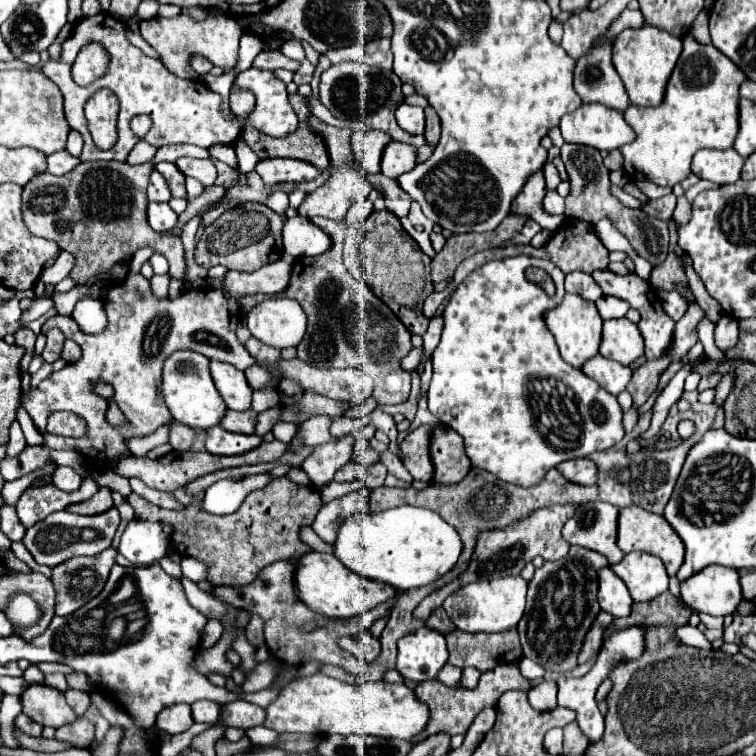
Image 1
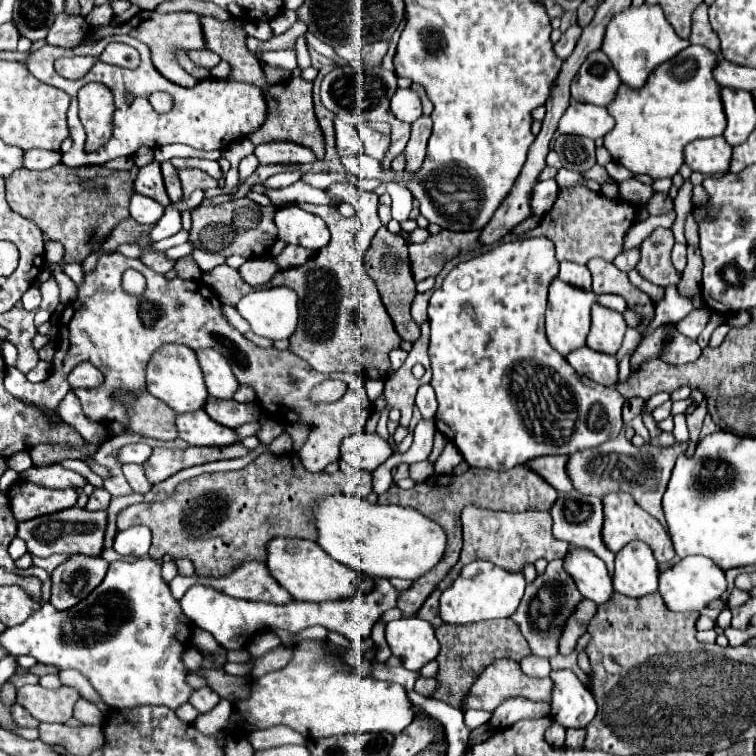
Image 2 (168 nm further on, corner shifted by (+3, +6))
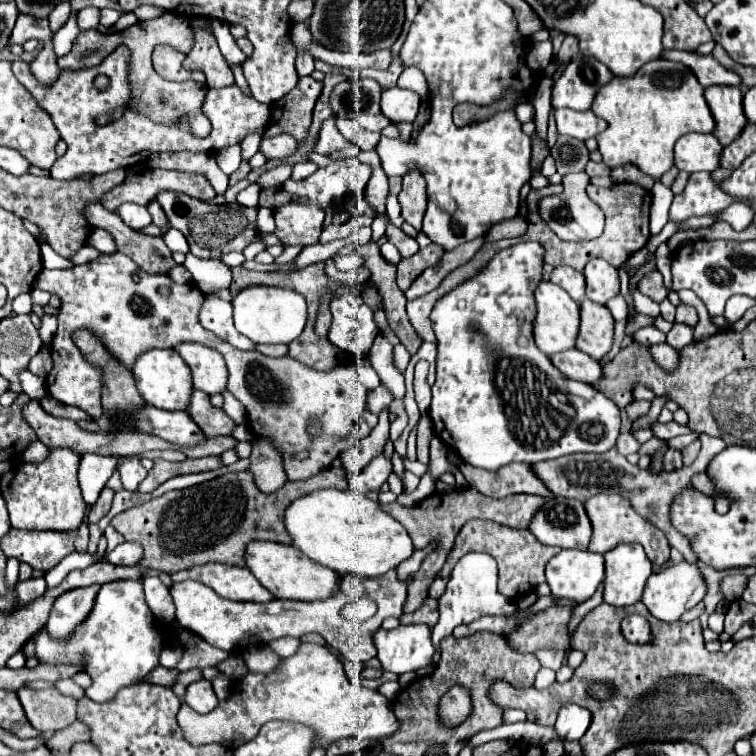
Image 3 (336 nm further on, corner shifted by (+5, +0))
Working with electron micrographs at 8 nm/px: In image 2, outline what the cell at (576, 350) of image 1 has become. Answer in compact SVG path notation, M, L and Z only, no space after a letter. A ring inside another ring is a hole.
M558 276L552 280L548 288L548 308L546 308L546 336L554 350L562 356L586 344L586 336L590 332L590 308L596 302L594 292L586 292L562 282Z

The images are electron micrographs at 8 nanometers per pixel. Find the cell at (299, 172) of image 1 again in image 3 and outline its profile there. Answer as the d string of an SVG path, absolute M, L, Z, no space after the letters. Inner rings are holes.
M280 134L274 138L264 138L260 144L260 152L268 158L268 160L284 160L288 156L292 156L298 148L298 142L288 136L288 134Z

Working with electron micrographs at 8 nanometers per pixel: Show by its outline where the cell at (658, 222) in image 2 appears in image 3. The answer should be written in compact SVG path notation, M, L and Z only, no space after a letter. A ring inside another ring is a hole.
M690 174L684 194L674 196L670 206L670 220L686 220L690 216L714 214L730 206L734 200L718 188L718 182L710 180L710 174Z

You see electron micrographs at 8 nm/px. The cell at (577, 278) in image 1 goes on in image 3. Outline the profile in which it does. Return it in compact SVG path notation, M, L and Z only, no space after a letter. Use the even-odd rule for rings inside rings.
M558 266L554 268L550 280L558 286L562 286L576 302L582 302L586 298L586 282L584 282L584 274L570 268L570 266Z

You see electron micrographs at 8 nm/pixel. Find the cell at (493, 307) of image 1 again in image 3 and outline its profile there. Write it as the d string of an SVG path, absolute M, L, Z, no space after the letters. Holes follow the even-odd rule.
M520 242L516 246L500 250L486 266L480 268L478 274L474 274L470 280L464 280L454 290L450 290L442 298L438 298L438 302L434 304L434 310L430 314L432 328L434 328L434 334L438 340L438 356L436 356L436 382L432 386L432 404L430 404L428 416L434 424L434 436L438 436L448 448L454 448L456 454L460 456L460 460L464 460L470 466L484 468L484 470L498 470L512 462L536 464L542 460L552 460L552 458L560 458L560 456L568 456L568 454L576 454L576 452L608 452L616 444L616 438L620 434L620 408L610 398L606 398L602 392L596 392L594 400L584 400L580 396L570 394L568 386L566 386L568 378L560 374L560 370L550 362L550 358L546 354L542 354L542 350L538 350L538 346L534 342L534 320L536 320L534 290L542 282L544 254L546 254L546 250L538 242Z

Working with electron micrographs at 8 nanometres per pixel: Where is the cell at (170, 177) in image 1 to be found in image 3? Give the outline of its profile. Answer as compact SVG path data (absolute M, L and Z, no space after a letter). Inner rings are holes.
M168 190L160 192L158 202L162 206L162 210L168 216L170 226L178 228L188 244L190 244L190 252L198 258L220 258L222 254L228 252L242 252L248 244L262 240L266 246L282 245L280 240L274 234L262 234L256 226L256 208L246 208L240 204L226 204L226 206L214 206L202 200L196 200L192 196L186 196L182 192L172 192L168 194Z

